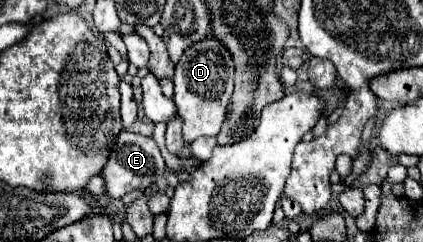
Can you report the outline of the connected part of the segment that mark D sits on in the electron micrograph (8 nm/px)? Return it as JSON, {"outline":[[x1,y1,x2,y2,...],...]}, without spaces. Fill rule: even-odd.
{"outline":[[207,37,191,49,187,49,175,71,175,95,173,101,177,105,177,113,183,119,183,141,193,143,197,137,215,137,225,121,225,111,233,93,233,61,227,49,215,41,215,37]]}

